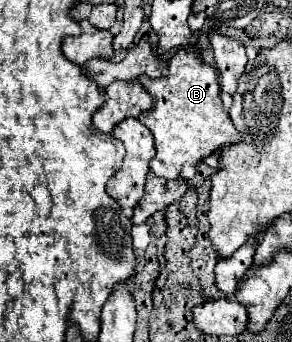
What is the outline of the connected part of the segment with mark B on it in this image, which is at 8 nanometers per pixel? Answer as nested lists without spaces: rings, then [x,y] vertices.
[[[179,50],[169,64],[169,76],[155,80],[141,76],[139,80],[143,88],[153,96],[151,110],[139,116],[139,120],[149,126],[155,136],[157,154],[151,160],[153,174],[161,178],[177,178],[183,164],[197,164],[205,154],[213,154],[215,150],[241,140],[241,134],[233,126],[221,102],[217,68],[203,62],[199,54],[191,50]]]

